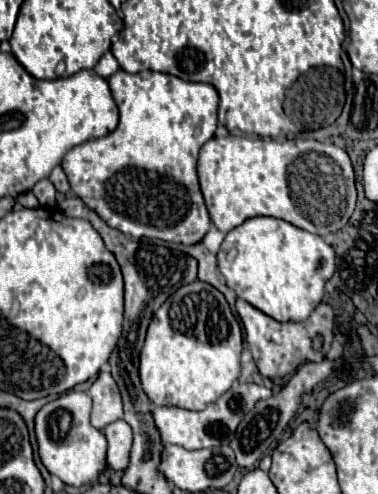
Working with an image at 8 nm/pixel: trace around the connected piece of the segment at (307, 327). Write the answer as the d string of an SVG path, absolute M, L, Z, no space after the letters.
M244 299L236 301L236 311L238 311L238 315L244 323L246 341L250 345L252 357L254 357L262 377L278 379L278 377L284 377L284 375L292 375L300 367L300 363L304 363L304 361L322 361L322 359L326 359L326 353L330 351L330 343L334 339L334 333L332 333L334 311L326 303L320 303L312 311L312 315L302 323L274 321L272 317L264 315L262 311L252 307Z

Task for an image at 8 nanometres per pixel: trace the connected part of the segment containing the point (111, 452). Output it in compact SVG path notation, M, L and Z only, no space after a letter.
M114 421L104 427L104 435L108 439L108 467L116 471L124 471L128 467L130 459L130 447L132 447L132 429L128 423Z

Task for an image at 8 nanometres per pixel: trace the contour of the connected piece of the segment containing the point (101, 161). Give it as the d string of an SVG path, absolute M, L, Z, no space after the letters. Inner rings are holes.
M122 69L108 77L108 85L120 109L120 123L106 137L76 145L66 153L66 157L62 159L62 169L70 181L72 191L110 227L118 229L124 235L162 239L184 245L198 243L212 223L200 193L196 161L200 147L208 139L212 139L216 131L216 89L208 83L182 81L180 77L168 73L140 71L132 75Z

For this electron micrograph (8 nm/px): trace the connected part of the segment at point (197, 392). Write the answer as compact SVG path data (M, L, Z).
M194 281L174 291L150 321L146 343L140 353L140 381L148 399L154 405L174 405L182 409L200 411L208 403L214 403L240 375L242 331L236 317L230 311L224 295L210 283Z

